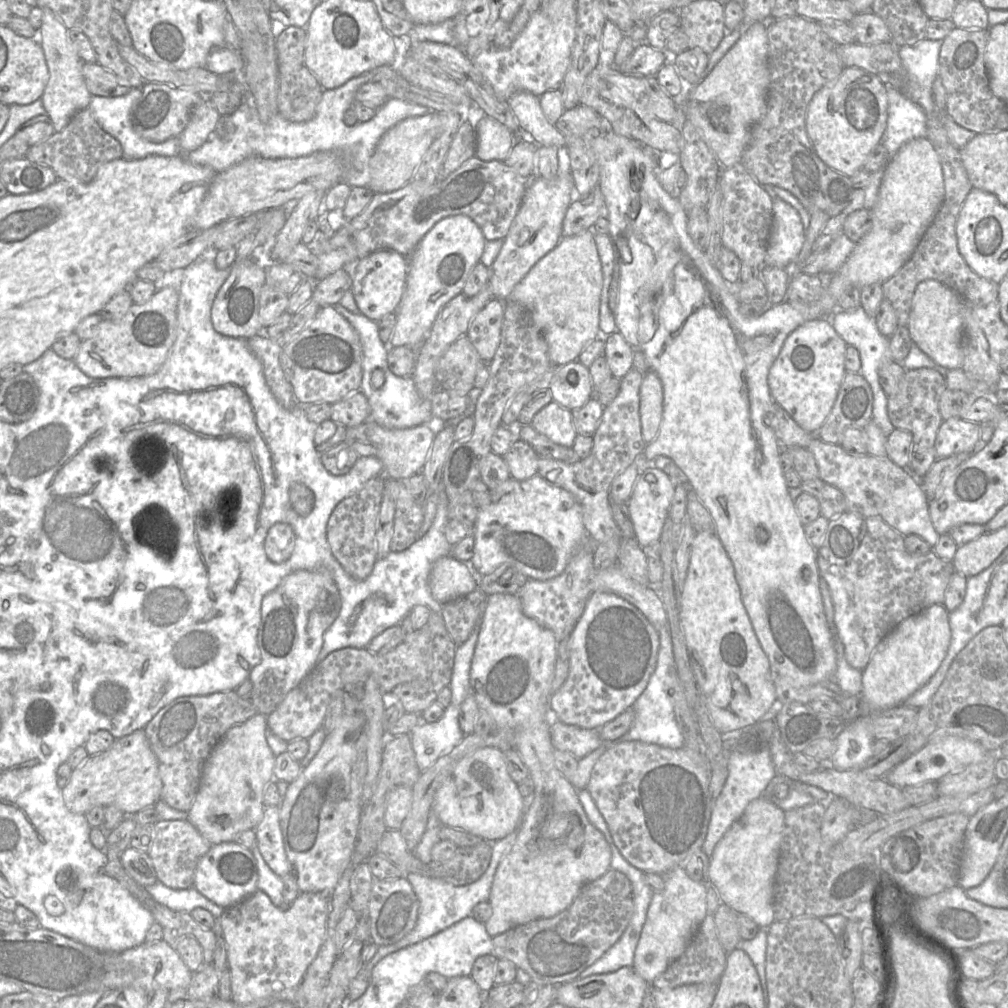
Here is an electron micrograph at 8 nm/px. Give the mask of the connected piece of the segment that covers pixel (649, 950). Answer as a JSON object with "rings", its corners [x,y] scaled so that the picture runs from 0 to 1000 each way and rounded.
{"rings":[[[677,858],[668,861],[657,869],[660,874],[660,881],[658,884],[648,886],[647,888],[641,913],[630,941],[627,957],[627,960],[631,963],[631,965],[642,975],[647,975],[649,971],[656,967],[668,953],[673,951],[679,945],[693,918],[701,909],[701,881],[697,877],[687,873],[682,868]]]}

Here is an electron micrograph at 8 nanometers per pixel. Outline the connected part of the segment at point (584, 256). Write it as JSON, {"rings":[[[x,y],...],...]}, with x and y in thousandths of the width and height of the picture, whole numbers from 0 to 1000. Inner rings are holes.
{"rings":[[[579,228],[571,233],[567,234],[558,234],[555,241],[552,243],[550,247],[544,250],[541,254],[539,254],[520,274],[520,276],[514,280],[508,290],[506,291],[504,297],[502,299],[509,299],[517,302],[521,307],[524,308],[526,313],[531,320],[531,322],[538,328],[538,331],[542,337],[544,342],[544,352],[547,360],[549,362],[560,362],[566,358],[570,358],[573,356],[574,351],[578,347],[578,345],[589,335],[594,332],[605,332],[605,331],[597,331],[594,325],[594,308],[595,308],[595,294],[598,286],[598,269],[597,262],[594,256],[592,244],[589,237],[589,231],[584,228]]]}

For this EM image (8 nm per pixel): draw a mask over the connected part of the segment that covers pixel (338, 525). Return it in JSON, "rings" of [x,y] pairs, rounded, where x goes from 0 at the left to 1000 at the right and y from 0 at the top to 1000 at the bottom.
{"rings":[[[382,470],[366,475],[354,488],[338,496],[327,511],[324,536],[328,548],[342,566],[354,575],[363,574],[374,556],[373,522],[381,485]]]}

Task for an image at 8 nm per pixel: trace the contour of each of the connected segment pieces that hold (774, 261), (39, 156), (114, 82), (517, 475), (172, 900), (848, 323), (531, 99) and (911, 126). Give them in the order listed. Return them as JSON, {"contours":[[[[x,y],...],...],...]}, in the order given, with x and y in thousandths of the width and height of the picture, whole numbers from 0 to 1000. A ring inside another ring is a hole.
{"contours":[[[[766,197],[767,220],[758,264],[785,268],[799,239],[798,226],[792,210],[779,199]]],[[[84,107],[77,110],[63,129],[55,131],[41,142],[30,145],[25,156],[30,160],[49,165],[59,178],[89,181],[99,165],[121,157],[122,148],[115,137],[100,127],[90,109]]],[[[82,63],[82,76],[90,94],[117,96],[128,91],[130,86],[123,83],[114,73],[95,63]]],[[[513,436],[498,452],[508,474],[522,476],[534,470],[534,450],[517,436]]],[[[156,874],[144,881],[155,895],[176,905],[188,906],[191,902],[199,900],[217,912],[222,904],[222,901],[211,896],[192,880],[171,882]]],[[[854,304],[848,308],[830,307],[824,314],[814,316],[823,319],[840,342],[847,343],[851,347],[854,356],[853,370],[863,382],[866,391],[865,417],[879,433],[883,432],[888,424],[881,414],[881,393],[874,384],[871,372],[876,360],[887,357],[883,347],[882,335],[872,329],[867,314],[860,313]]],[[[514,90],[503,99],[516,127],[525,130],[539,145],[561,146],[559,133],[542,117],[535,96],[525,90]]],[[[879,84],[881,116],[874,144],[885,156],[900,140],[919,137],[919,113],[891,88]]]]}

